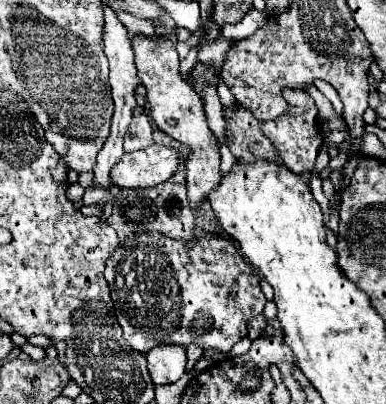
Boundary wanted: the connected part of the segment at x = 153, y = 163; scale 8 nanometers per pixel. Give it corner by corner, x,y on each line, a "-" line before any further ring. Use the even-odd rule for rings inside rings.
152,144
142,150
126,152
110,170
110,180
120,188
148,188
166,182
178,166
178,152
168,146

